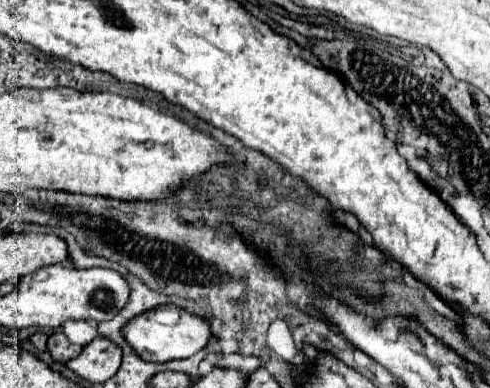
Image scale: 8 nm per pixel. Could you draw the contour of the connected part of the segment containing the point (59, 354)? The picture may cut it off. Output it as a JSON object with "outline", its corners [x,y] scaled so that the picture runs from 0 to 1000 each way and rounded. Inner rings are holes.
{"outline":[[[112,856],[100,866],[96,902],[108,918],[108,928],[124,933],[124,938],[137,938],[141,928],[149,928],[153,918],[165,912],[165,892],[145,887],[129,856]]]}

